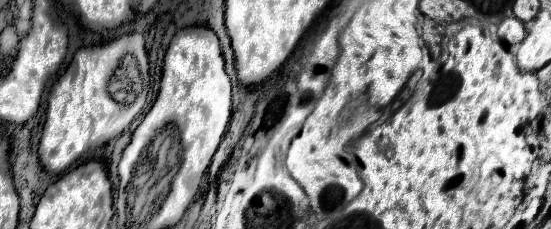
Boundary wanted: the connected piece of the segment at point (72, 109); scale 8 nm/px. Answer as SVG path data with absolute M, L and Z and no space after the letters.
M140 33L124 35L116 41L110 41L100 47L82 47L76 51L72 63L64 71L64 75L54 83L50 97L48 97L48 109L46 109L46 123L42 129L40 139L40 163L48 173L62 173L72 163L76 163L82 153L86 153L92 147L102 147L110 139L118 137L142 111L146 103L146 89L138 99L130 105L122 105L112 99L108 91L110 77L114 75L118 63L128 55L134 53L140 67L148 69L148 55L144 49L144 39Z

